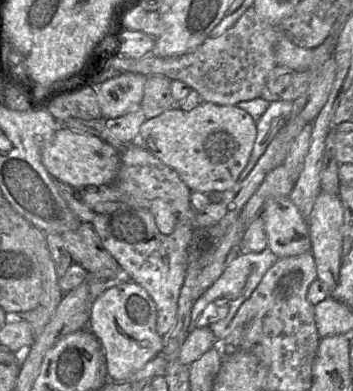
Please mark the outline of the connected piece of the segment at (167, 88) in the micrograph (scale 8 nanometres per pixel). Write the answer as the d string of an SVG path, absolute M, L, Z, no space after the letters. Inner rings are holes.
M163 75L147 76L141 108L147 119L156 117L175 105L171 80Z

